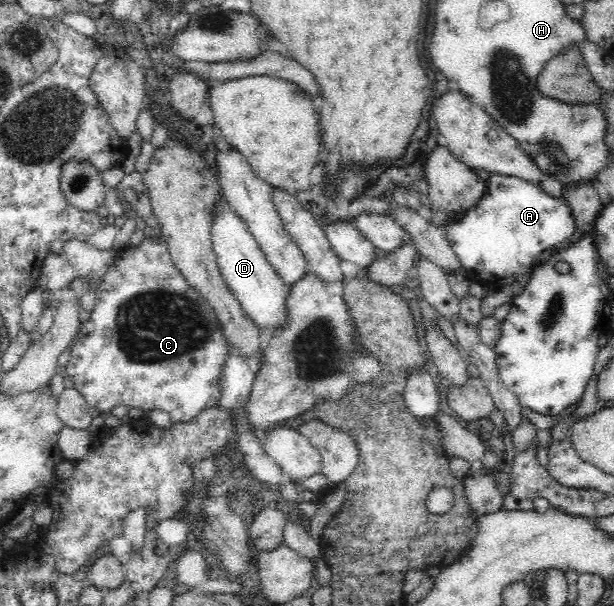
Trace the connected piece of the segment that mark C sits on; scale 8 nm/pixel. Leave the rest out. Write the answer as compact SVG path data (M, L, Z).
M145 237L138 246L119 250L100 282L98 302L91 311L90 320L81 323L78 336L70 347L72 358L63 369L86 404L103 414L120 404L129 409L160 409L170 414L173 423L191 422L205 408L219 404L220 375L229 347L213 308L188 285L171 260L165 238Z

